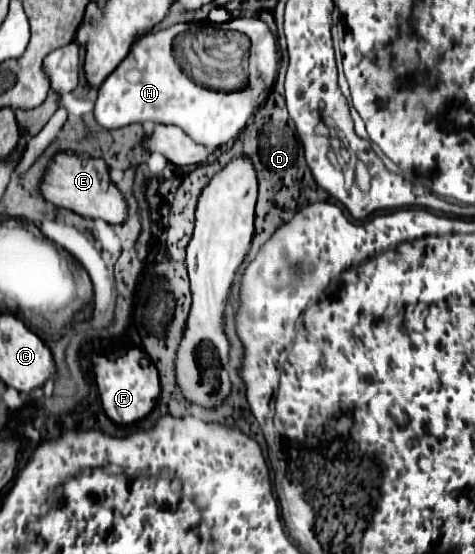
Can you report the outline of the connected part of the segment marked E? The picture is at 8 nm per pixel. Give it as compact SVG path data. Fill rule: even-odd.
M64 151L56 153L54 159L48 163L46 173L40 181L40 195L48 203L52 203L56 207L70 209L82 217L102 219L102 221L114 223L114 225L126 221L124 197L118 191L118 187L110 181L108 167L106 167L104 159L90 157L90 159L82 161L82 157L76 153L64 153Z

